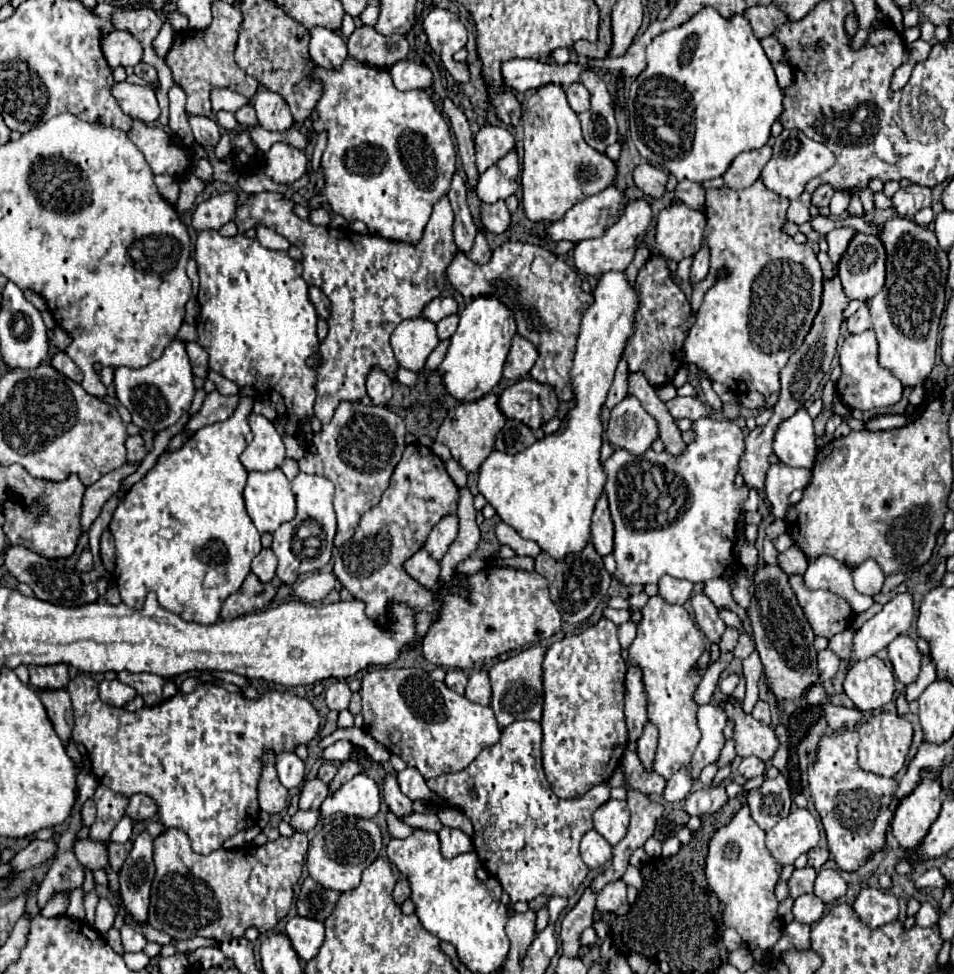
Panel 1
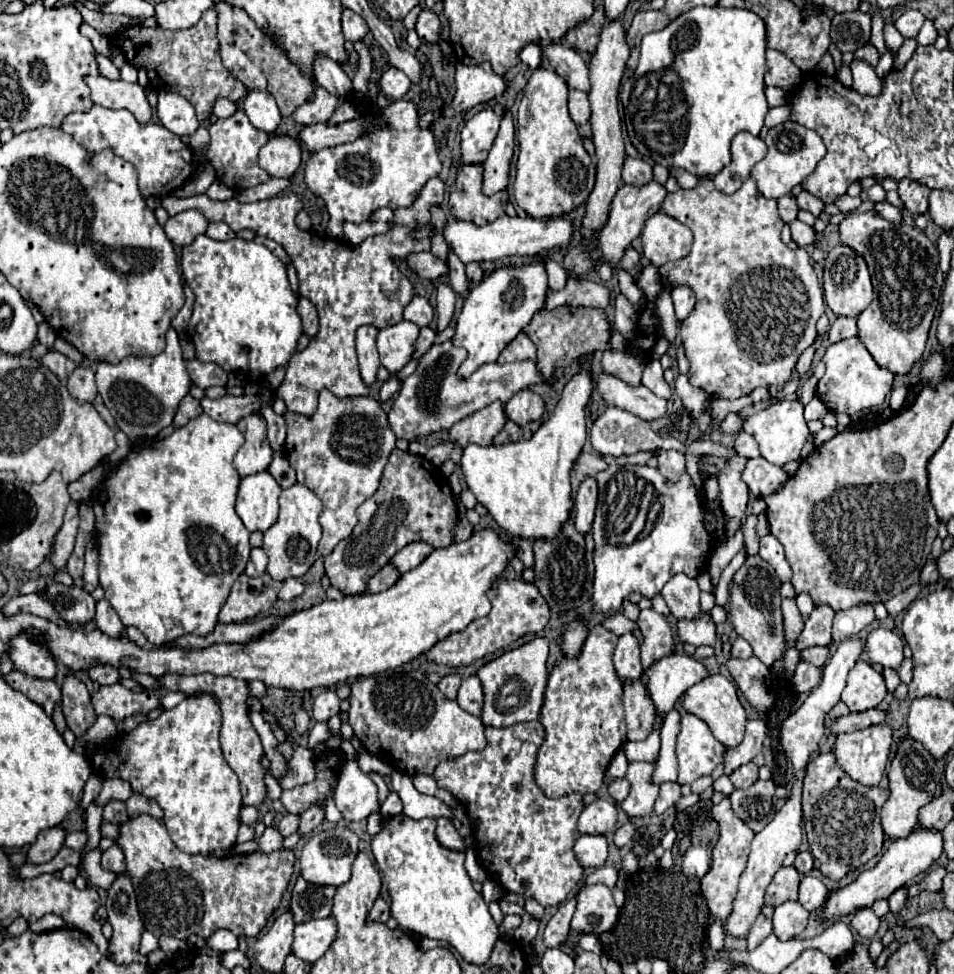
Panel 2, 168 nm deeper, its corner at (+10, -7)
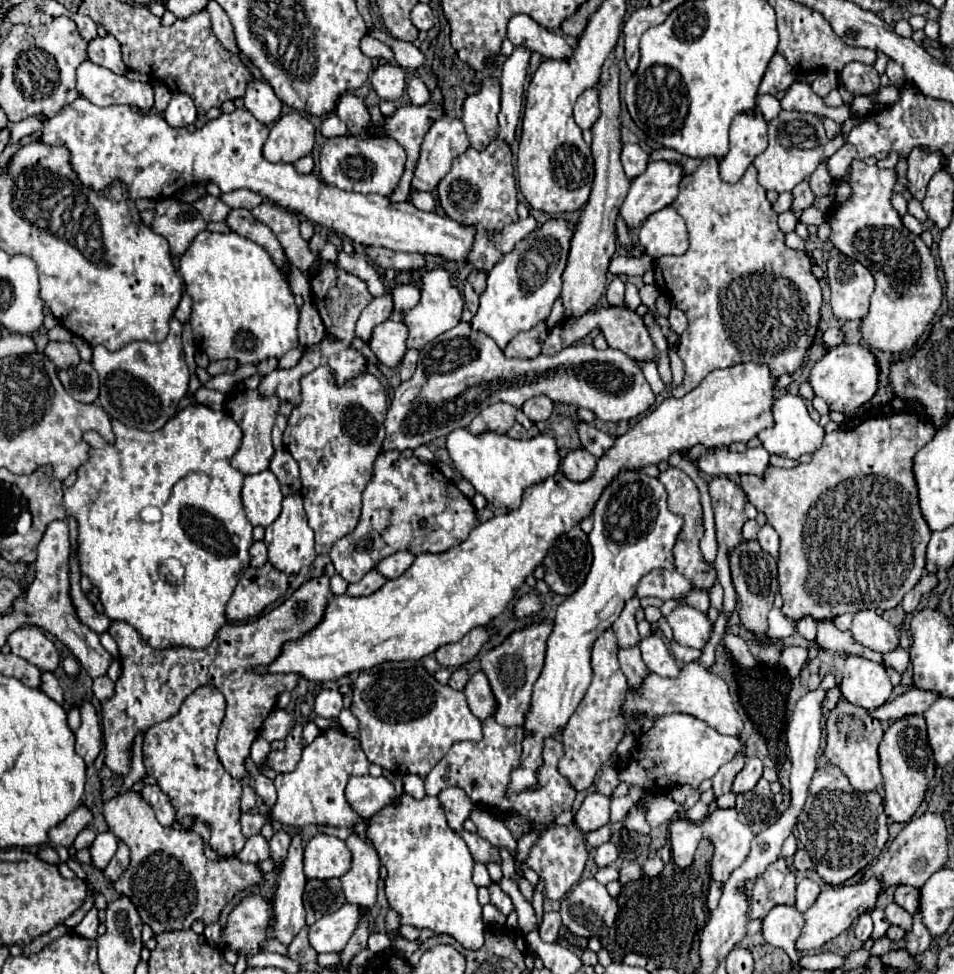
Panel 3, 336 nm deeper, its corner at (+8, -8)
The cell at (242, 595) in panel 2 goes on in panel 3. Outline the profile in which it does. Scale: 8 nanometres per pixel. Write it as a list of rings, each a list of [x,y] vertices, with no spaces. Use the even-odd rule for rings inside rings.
[[[270,562],[262,568],[248,568],[226,604],[226,618],[232,622],[258,616],[288,590],[288,576],[278,572]]]

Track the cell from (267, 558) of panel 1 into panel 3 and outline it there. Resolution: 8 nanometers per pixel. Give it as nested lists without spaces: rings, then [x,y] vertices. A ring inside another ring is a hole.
[[[254,542],[250,548],[250,556],[252,556],[252,566],[260,568],[262,564],[268,562],[268,550],[264,542]]]

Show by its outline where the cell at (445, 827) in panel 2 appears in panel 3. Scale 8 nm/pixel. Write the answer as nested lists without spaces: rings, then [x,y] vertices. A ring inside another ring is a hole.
[[[446,788],[438,794],[438,800],[444,806],[446,820],[454,832],[462,830],[462,822],[470,816],[472,802],[462,788]]]

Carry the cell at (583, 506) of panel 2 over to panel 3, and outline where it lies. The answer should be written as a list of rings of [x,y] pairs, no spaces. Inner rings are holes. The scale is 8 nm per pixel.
[[[580,448],[580,450],[570,452],[562,460],[560,470],[572,482],[586,482],[586,480],[590,480],[590,476],[594,476],[594,468],[596,468],[596,458],[590,452]]]

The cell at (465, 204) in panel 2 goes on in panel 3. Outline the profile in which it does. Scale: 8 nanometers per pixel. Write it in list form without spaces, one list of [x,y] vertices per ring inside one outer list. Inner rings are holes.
[[[494,140],[486,150],[476,152],[468,148],[462,156],[452,162],[452,170],[438,184],[438,200],[446,216],[460,224],[478,226],[478,238],[468,256],[468,262],[474,264],[496,264],[502,254],[486,238],[488,230],[502,230],[506,224],[518,220],[516,214],[516,180],[512,168],[512,152],[500,140]]]

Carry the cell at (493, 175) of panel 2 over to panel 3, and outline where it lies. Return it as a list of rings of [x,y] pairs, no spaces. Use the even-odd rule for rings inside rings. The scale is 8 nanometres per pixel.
[[[522,46],[514,50],[514,54],[506,60],[502,66],[502,110],[500,110],[500,134],[498,140],[512,146],[516,136],[516,126],[520,120],[520,108],[522,108],[522,86],[526,80],[526,68],[528,68],[530,52]]]

